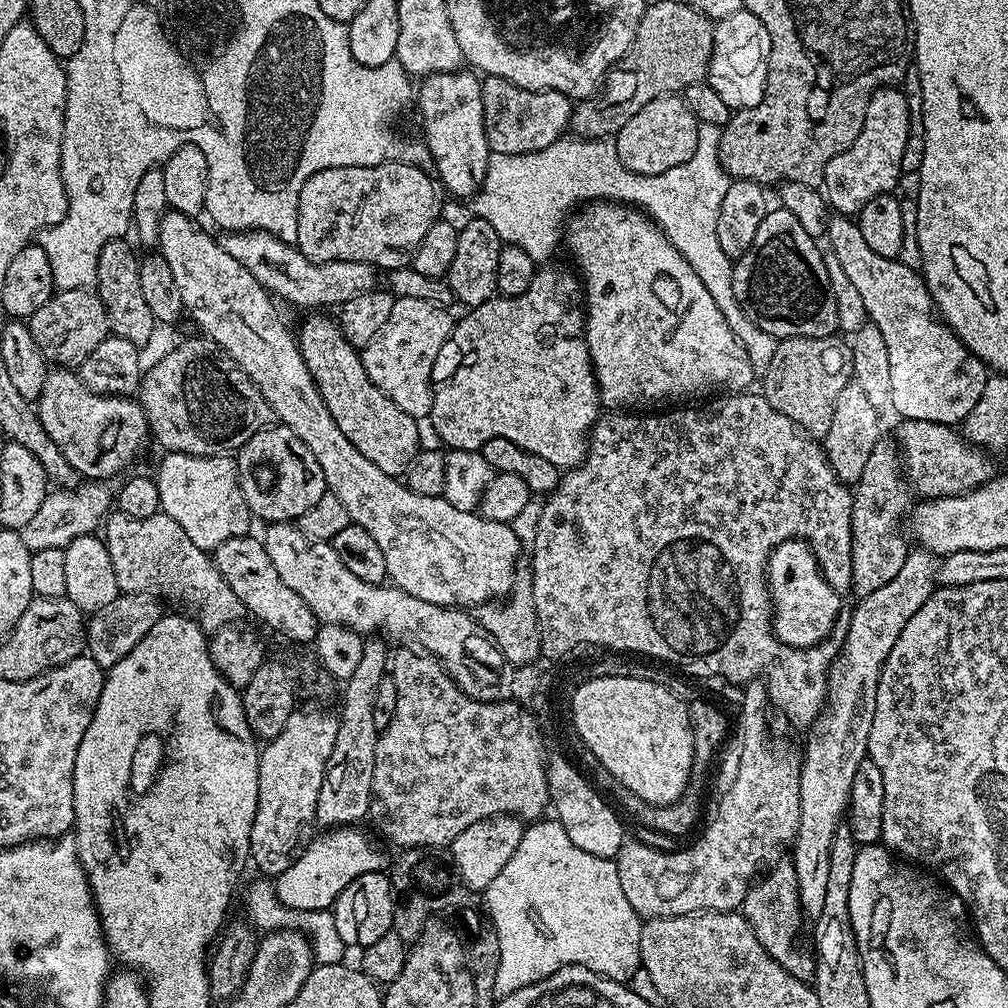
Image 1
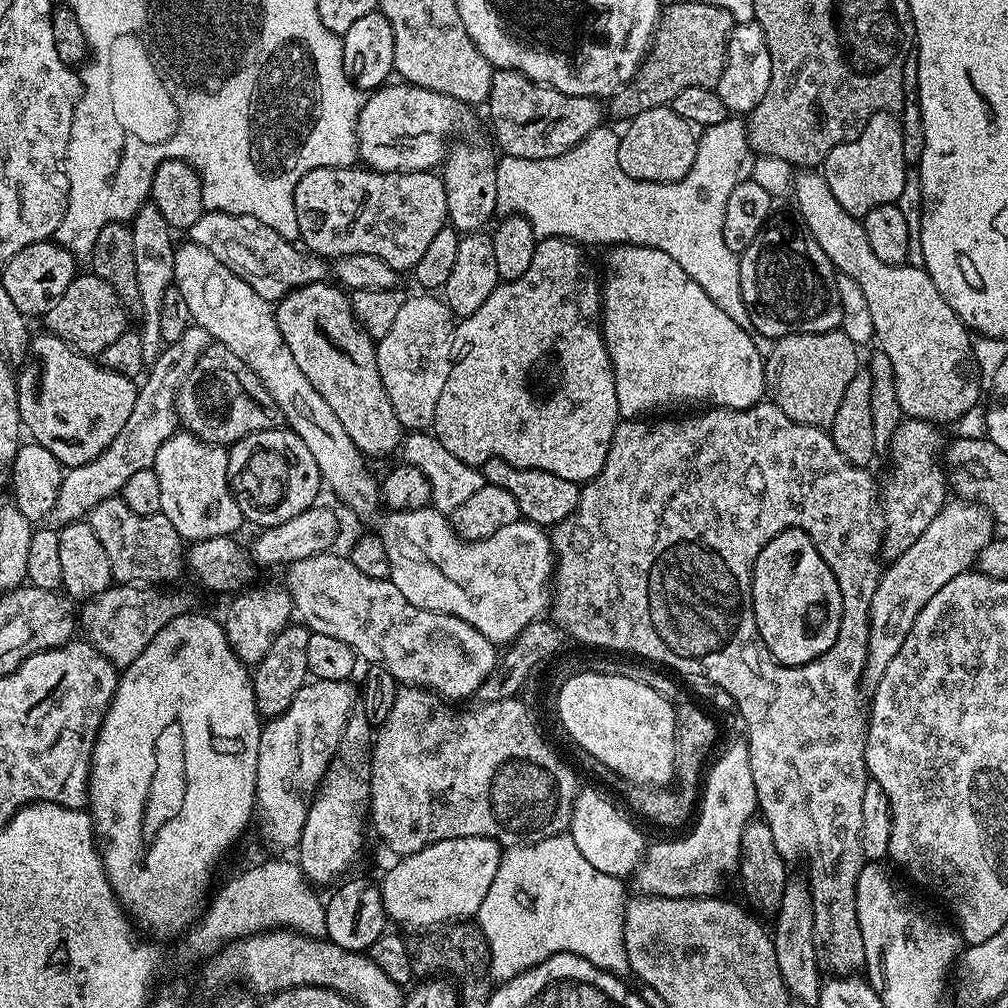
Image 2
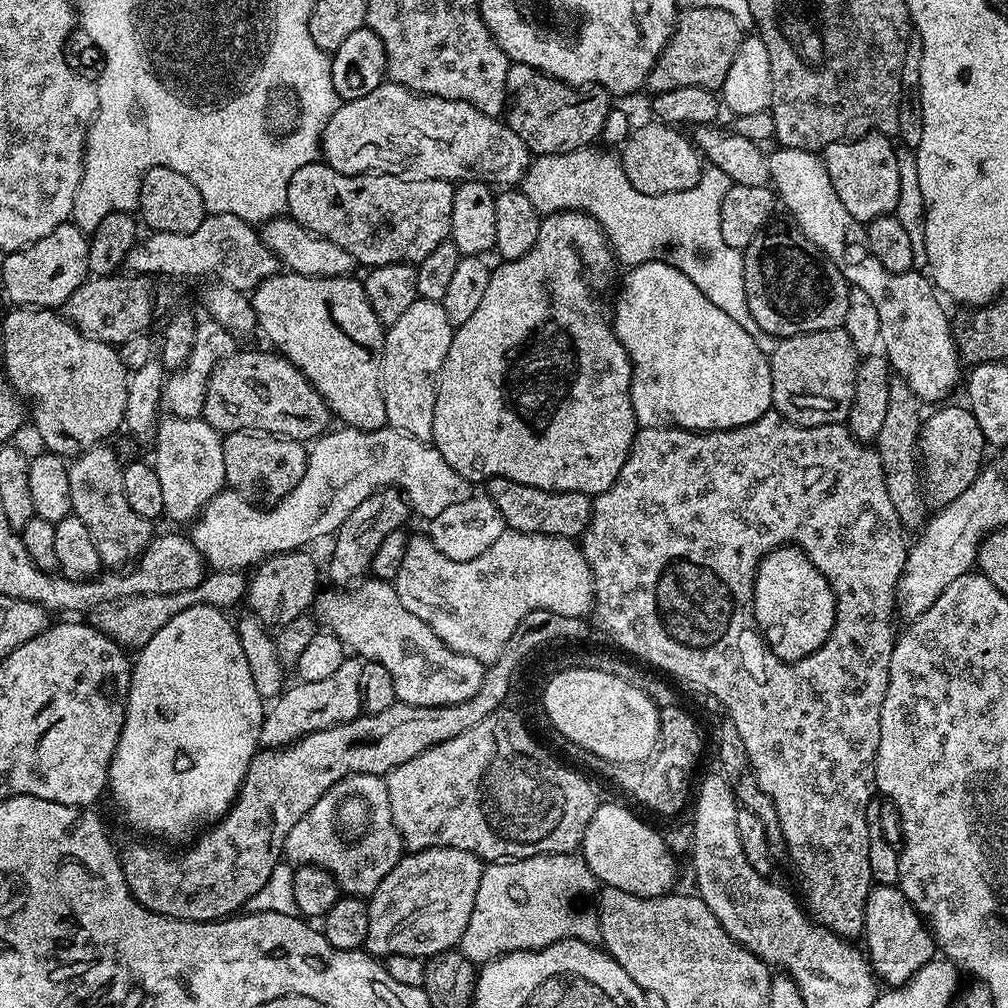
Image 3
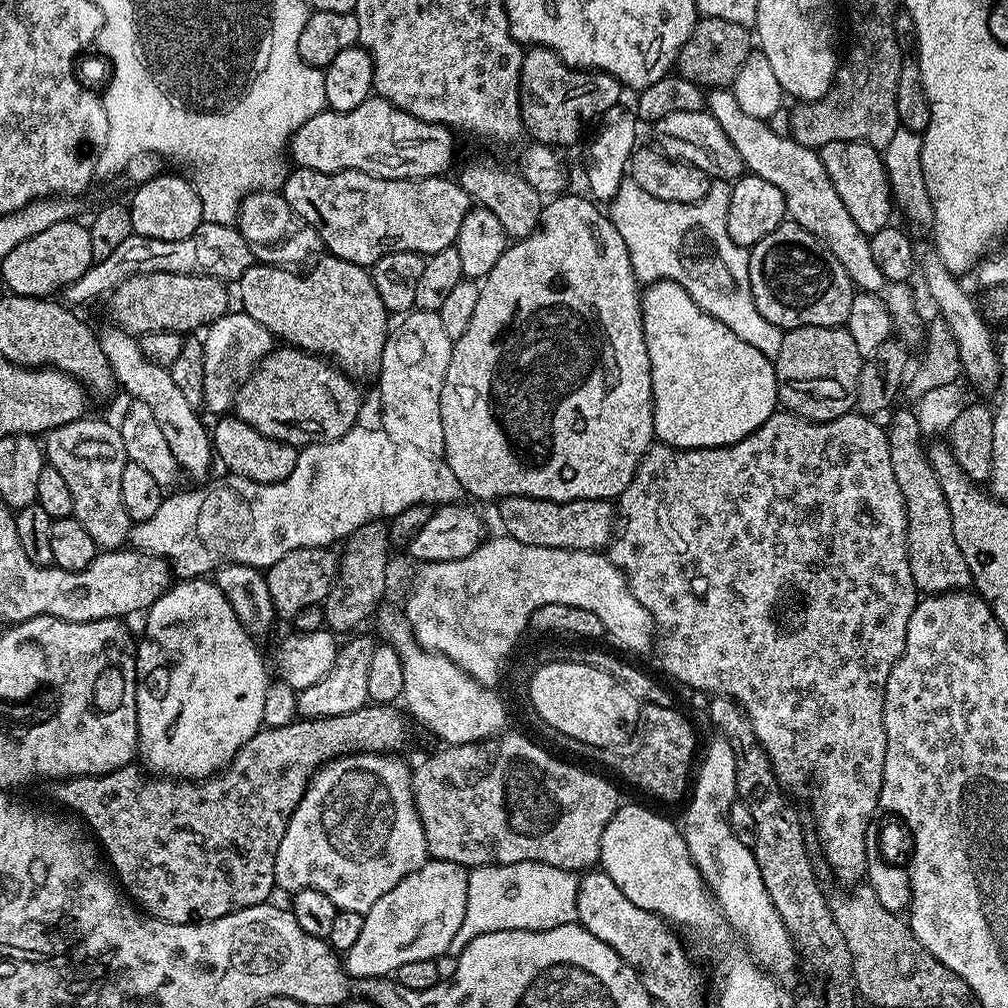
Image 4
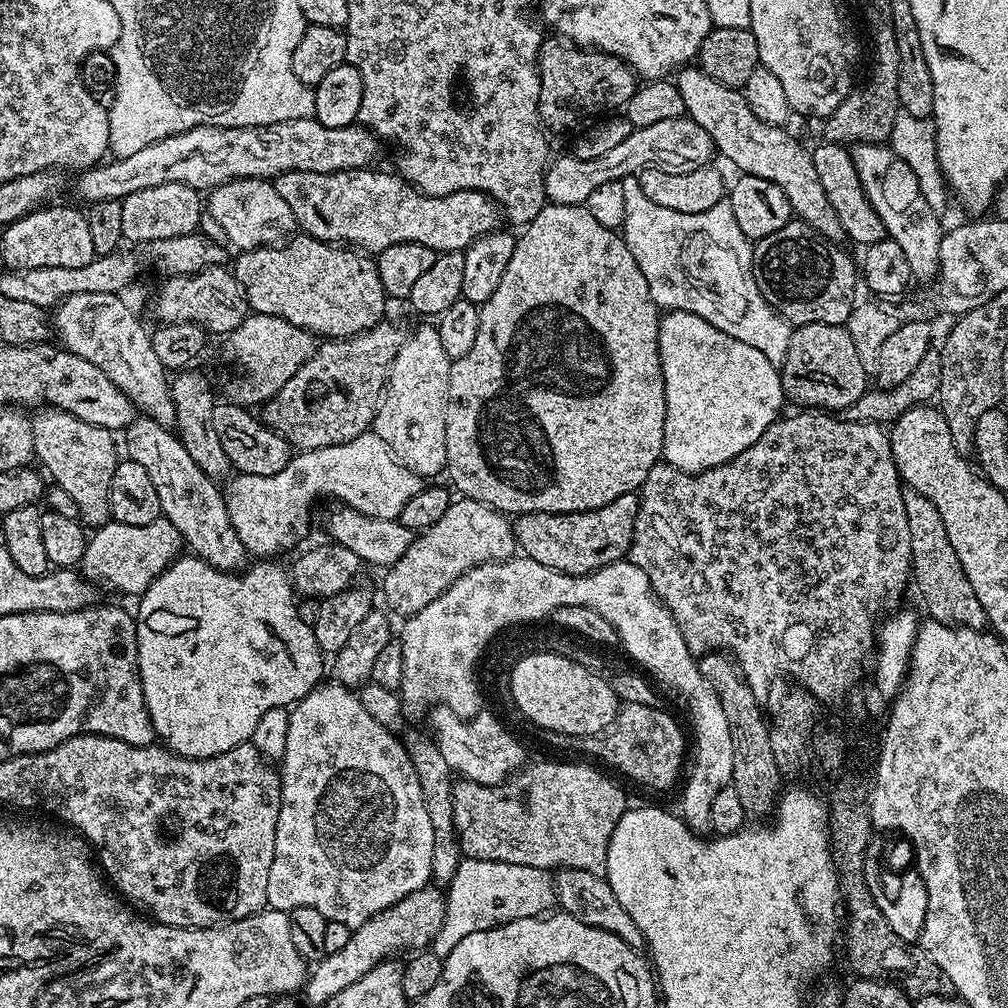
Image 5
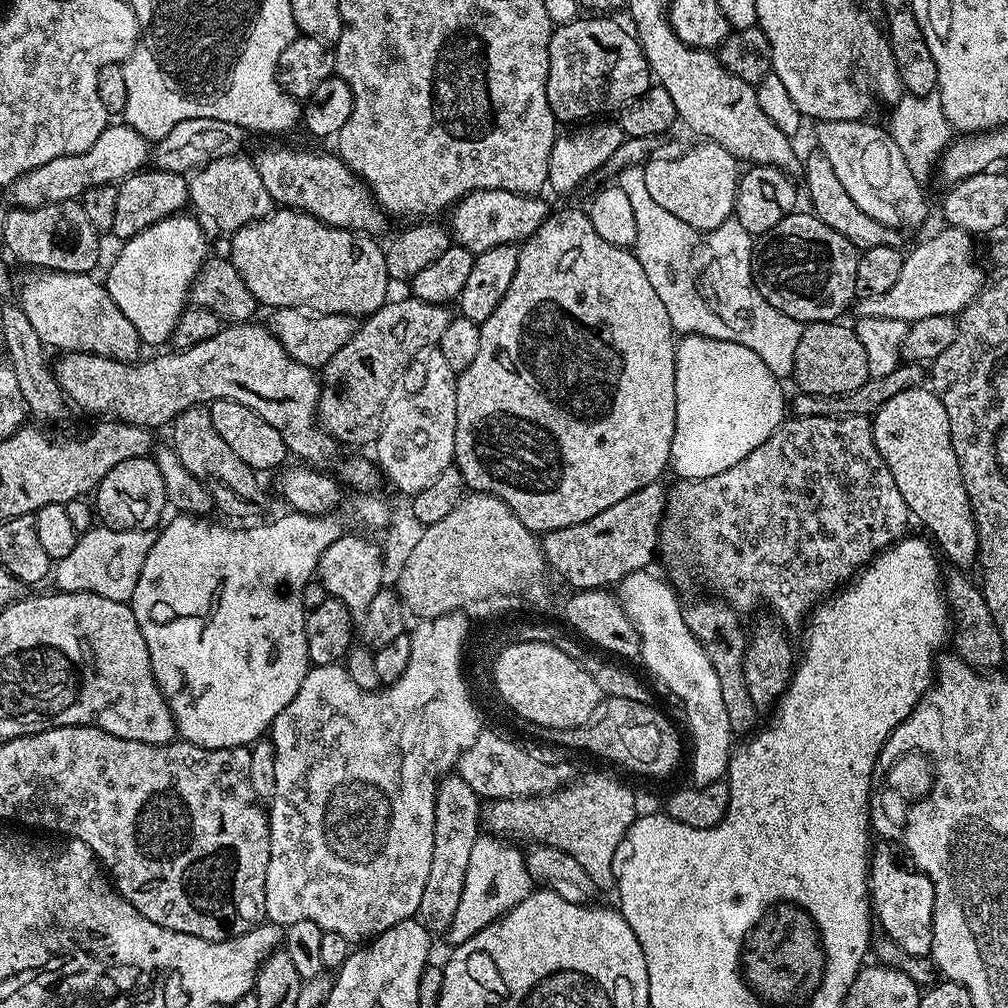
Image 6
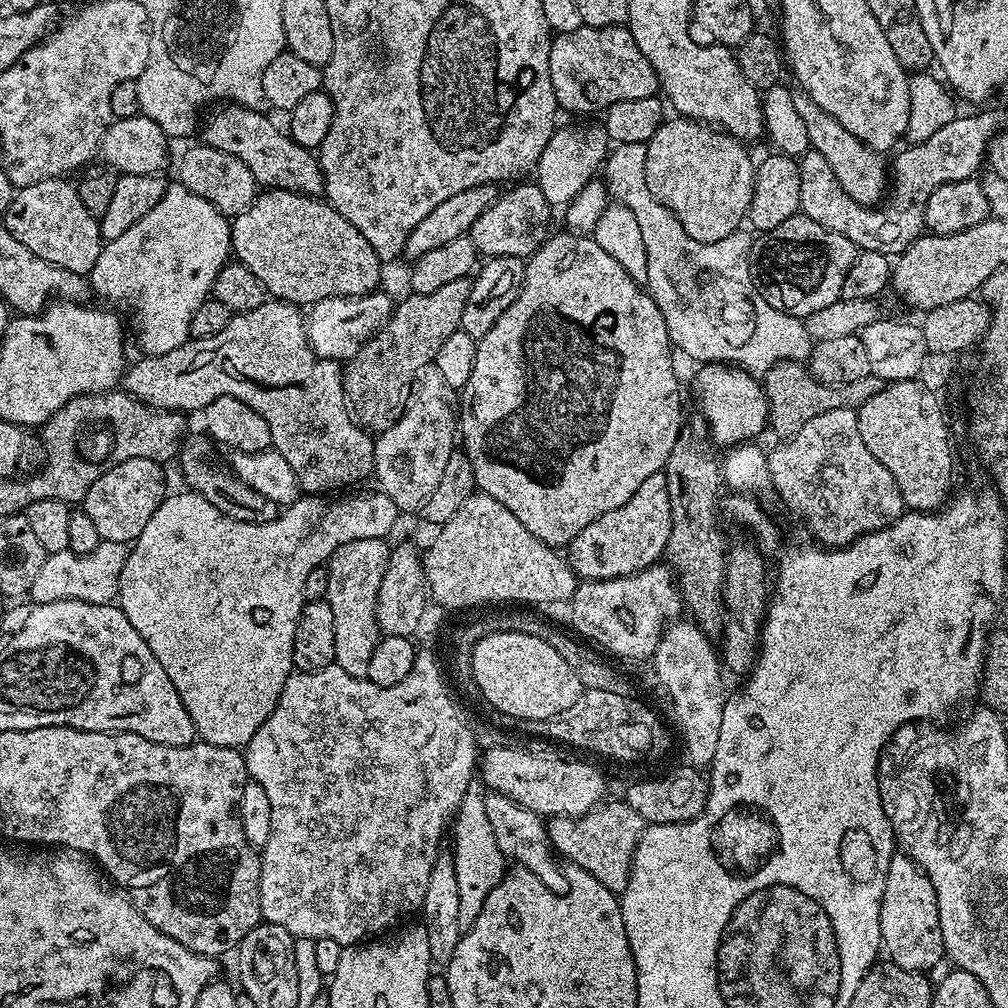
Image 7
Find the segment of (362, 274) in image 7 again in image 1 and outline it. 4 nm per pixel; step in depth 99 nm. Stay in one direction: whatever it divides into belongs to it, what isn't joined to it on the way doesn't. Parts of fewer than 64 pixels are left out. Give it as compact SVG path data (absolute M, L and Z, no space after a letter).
M308 314L305 316L308 317L305 318L300 332L298 328L300 353L306 362L306 370L310 370L312 380L316 383L320 397L326 402L326 410L330 410L338 430L342 430L342 434L346 434L346 438L350 438L350 442L354 442L354 450L358 450L358 454L370 458L370 462L374 462L374 466L378 466L378 470L399 477L422 448L420 428L416 425L419 424L417 417L406 414L406 410L394 406L391 398L382 394L382 390L378 390L378 386L374 386L374 382L370 382L370 374L366 374L366 366L362 366L360 352L350 342L346 342L339 323L333 317L332 320L328 317L331 315Z

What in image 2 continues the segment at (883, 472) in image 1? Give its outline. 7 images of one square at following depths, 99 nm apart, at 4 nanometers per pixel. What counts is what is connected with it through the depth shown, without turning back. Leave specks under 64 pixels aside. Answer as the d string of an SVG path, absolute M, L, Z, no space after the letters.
M904 418L890 438L886 451L888 477L882 480L878 488L878 507L884 517L880 554L885 561L891 562L906 554L906 550L918 542L922 530L934 522L949 499L946 468L942 463L942 449L946 440L940 437L939 431L941 429L933 421Z

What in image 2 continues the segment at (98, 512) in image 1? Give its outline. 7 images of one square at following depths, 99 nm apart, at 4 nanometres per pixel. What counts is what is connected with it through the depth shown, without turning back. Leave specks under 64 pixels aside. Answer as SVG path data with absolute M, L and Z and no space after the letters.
M190 326L178 342L167 344L161 349L158 359L147 369L146 380L139 385L134 408L126 420L122 430L118 430L118 438L110 442L110 446L98 458L86 462L77 468L65 471L62 486L58 490L58 498L52 507L51 523L56 526L72 524L75 520L84 520L98 502L111 496L119 496L122 486L138 470L146 470L155 465L158 450L162 450L162 442L166 442L178 431L176 419L176 395L182 382L194 370L198 358L208 349L210 338L206 330Z

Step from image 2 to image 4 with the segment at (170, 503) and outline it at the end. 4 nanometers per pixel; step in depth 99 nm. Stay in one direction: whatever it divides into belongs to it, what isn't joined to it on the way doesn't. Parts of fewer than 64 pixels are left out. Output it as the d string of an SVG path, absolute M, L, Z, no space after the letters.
M108 326L105 332L99 333L100 345L108 359L108 365L112 371L113 381L120 384L129 392L132 400L141 400L150 406L154 418L158 422L158 430L166 437L166 443L170 446L170 454L180 463L180 471L185 477L192 480L209 479L208 471L214 464L214 449L209 429L204 428L200 421L200 412L190 402L186 402L182 390L170 378L167 368L150 362L140 349L140 341L133 333L126 332L122 328Z

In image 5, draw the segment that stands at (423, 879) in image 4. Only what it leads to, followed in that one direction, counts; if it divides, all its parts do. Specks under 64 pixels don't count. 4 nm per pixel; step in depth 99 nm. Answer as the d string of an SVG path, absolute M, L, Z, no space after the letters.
M425 886L402 898L402 902L371 916L361 928L353 931L350 942L346 942L342 950L329 952L309 971L302 996L316 1006L323 1006L327 1000L334 998L334 994L346 990L346 986L354 986L354 982L358 982L358 978L362 978L374 966L395 957L392 956L395 952L427 949L444 921L445 899L445 893L439 887Z

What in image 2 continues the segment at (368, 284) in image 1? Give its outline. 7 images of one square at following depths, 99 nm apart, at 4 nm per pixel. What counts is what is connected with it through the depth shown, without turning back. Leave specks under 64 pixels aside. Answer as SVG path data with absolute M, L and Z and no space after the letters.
M204 211L198 222L186 229L186 236L191 243L210 250L222 266L230 266L242 282L252 287L254 294L269 302L279 302L286 293L307 284L327 281L330 276L329 265L321 257L282 237L258 218L247 217L246 214Z

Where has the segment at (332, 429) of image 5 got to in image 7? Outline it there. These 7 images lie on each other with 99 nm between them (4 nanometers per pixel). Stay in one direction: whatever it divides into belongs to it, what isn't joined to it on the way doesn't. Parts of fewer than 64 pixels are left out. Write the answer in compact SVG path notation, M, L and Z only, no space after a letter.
M463 276L429 296L408 294L401 304L399 301L395 305L391 318L366 341L362 350L343 365L344 398L361 428L379 434L402 418L418 373L435 361L442 342L450 334L461 331L462 314L471 289L471 279Z

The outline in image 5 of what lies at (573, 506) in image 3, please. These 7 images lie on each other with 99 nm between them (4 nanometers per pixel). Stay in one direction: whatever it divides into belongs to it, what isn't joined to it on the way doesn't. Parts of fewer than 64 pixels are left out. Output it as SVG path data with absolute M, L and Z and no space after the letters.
M631 492L622 494L622 498L614 498L614 502L602 506L598 510L567 512L566 514L531 512L516 516L511 521L512 532L516 536L516 547L523 555L534 558L534 562L542 562L542 566L550 566L550 570L558 570L571 576L581 576L587 572L593 572L602 566L610 566L627 557L634 538L634 522L638 518L639 505L639 495Z

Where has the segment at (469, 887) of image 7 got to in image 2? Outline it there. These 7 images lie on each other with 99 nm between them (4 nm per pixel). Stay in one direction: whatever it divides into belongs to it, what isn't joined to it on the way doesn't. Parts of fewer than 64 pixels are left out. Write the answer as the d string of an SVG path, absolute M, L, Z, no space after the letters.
M571 834L546 838L542 842L523 844L520 848L507 849L500 857L500 869L490 882L490 891L482 898L482 906L474 920L488 939L490 962L488 969L493 981L503 982L546 962L559 952L569 952L586 958L594 966L607 972L624 974L629 971L624 945L624 896L625 881L618 876L594 870L590 862L574 846Z

